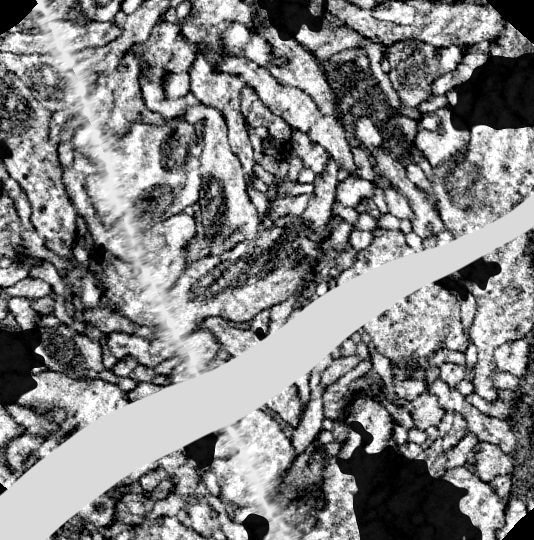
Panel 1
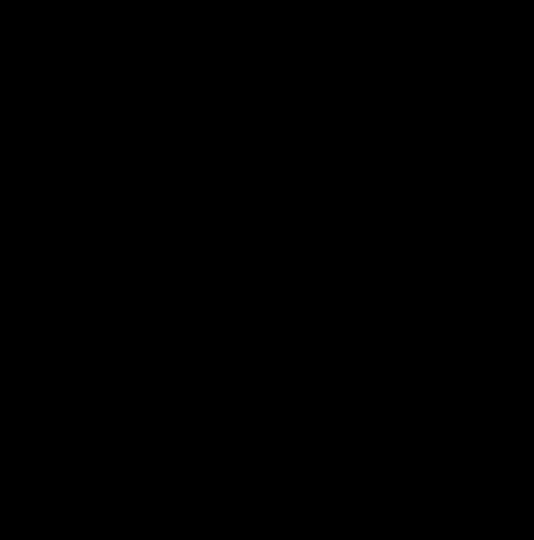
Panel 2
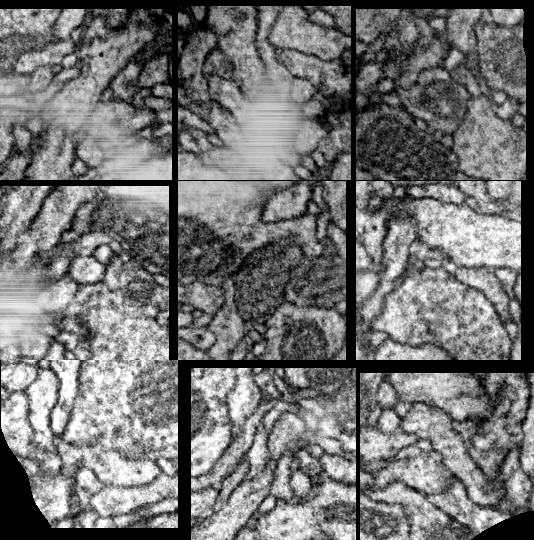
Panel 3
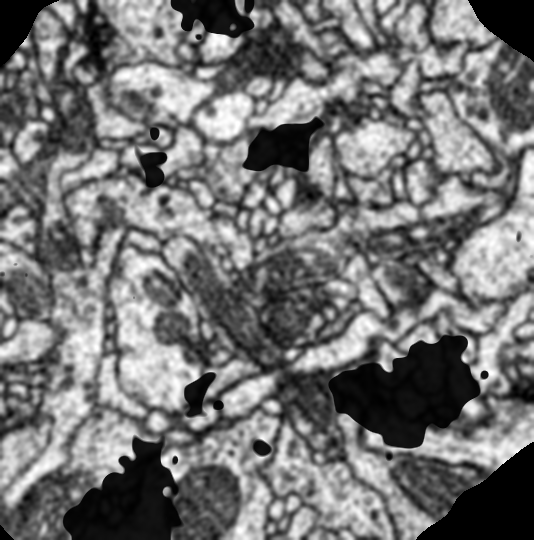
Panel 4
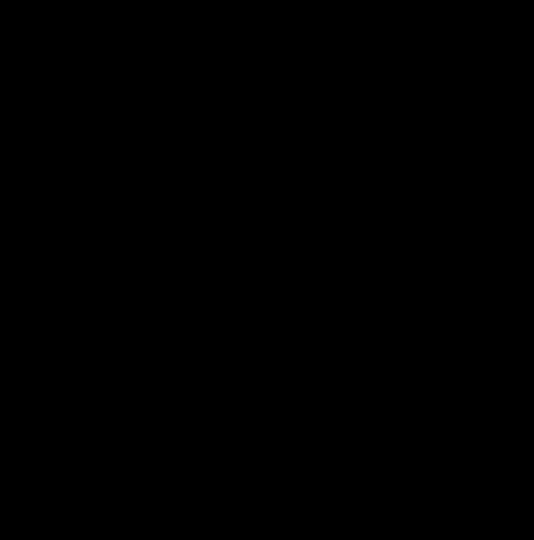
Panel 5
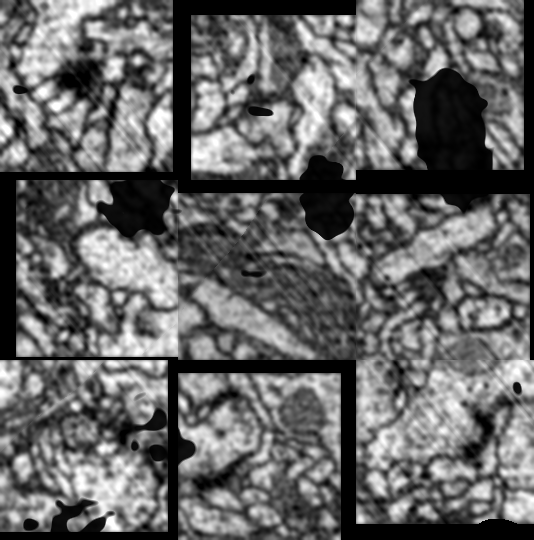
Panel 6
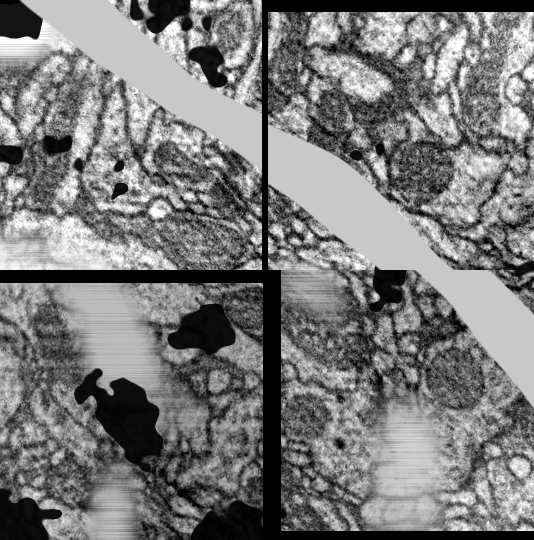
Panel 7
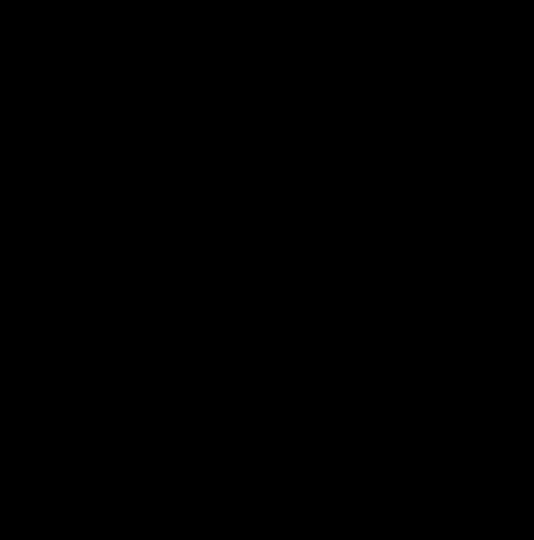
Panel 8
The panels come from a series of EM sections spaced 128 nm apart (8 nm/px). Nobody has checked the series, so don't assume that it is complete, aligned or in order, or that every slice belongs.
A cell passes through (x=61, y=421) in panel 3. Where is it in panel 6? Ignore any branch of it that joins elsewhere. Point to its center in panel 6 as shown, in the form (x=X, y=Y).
(x=498, y=312)

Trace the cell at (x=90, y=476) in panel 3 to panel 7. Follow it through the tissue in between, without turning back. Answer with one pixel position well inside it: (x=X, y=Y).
(x=517, y=89)

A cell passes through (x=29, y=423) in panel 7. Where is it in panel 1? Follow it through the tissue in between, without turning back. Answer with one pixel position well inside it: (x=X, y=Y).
(x=205, y=520)

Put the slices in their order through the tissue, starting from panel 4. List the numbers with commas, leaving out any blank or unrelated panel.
4, 1, 6, 7, 3

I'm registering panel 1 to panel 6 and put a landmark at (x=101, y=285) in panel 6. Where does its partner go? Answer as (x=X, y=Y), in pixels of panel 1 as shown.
(x=138, y=376)

